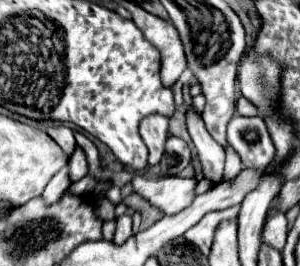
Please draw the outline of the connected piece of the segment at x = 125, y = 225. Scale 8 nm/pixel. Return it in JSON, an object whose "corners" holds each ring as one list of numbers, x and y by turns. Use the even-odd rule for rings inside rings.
{"corners":[[128,214,116,218,116,234,114,234,114,242,122,244,124,240,128,240,132,236,132,218]]}

